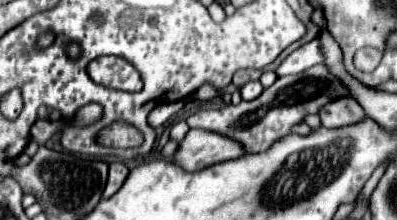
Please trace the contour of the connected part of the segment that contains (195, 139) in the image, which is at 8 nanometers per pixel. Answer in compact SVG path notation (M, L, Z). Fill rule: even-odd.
M191 129L179 143L173 159L181 169L193 173L239 155L243 155L243 147L237 141L211 131Z

